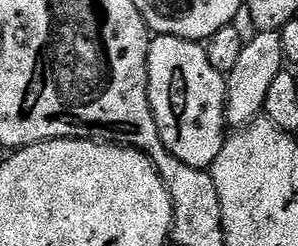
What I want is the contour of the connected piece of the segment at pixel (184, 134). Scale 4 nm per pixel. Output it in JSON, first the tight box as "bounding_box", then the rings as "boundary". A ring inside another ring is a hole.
{"bounding_box":[148,34,228,169],"boundary":[[[159,34],[148,52],[150,103],[160,136],[176,156],[192,168],[207,169],[220,156],[228,137],[226,78],[212,68],[202,42]]]}

